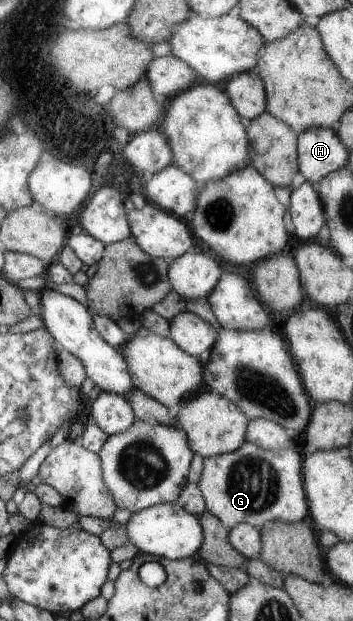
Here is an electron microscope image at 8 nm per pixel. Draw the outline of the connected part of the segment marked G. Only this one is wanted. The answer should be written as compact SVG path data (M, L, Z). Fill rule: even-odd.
M245 441L235 451L206 458L197 487L207 512L214 515L226 530L248 523L261 529L268 521L293 523L309 521L309 508L303 489L302 460L293 447L269 451Z

